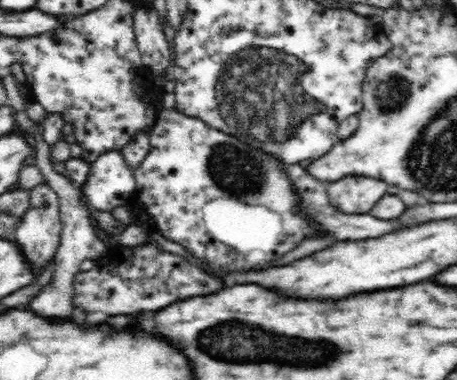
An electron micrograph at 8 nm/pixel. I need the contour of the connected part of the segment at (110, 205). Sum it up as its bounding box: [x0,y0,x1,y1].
[81,151,136,211]

